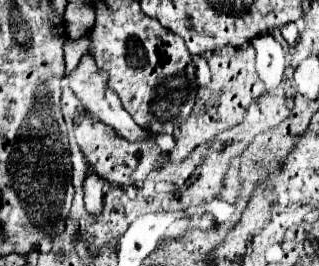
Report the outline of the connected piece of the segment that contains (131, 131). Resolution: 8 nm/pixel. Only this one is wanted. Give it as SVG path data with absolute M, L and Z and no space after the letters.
M90 54L82 58L80 66L72 74L68 74L68 86L74 90L74 94L78 96L78 100L82 100L84 108L92 116L96 120L100 120L102 124L110 126L114 132L118 132L120 138L124 138L128 142L148 142L148 140L154 138L154 136L150 136L148 130L142 130L138 124L134 124L134 120L130 118L130 114L122 108L118 96L114 96L114 92L110 92L110 88L106 84L106 72L98 70L98 66L96 66L96 62L94 62L94 58Z

